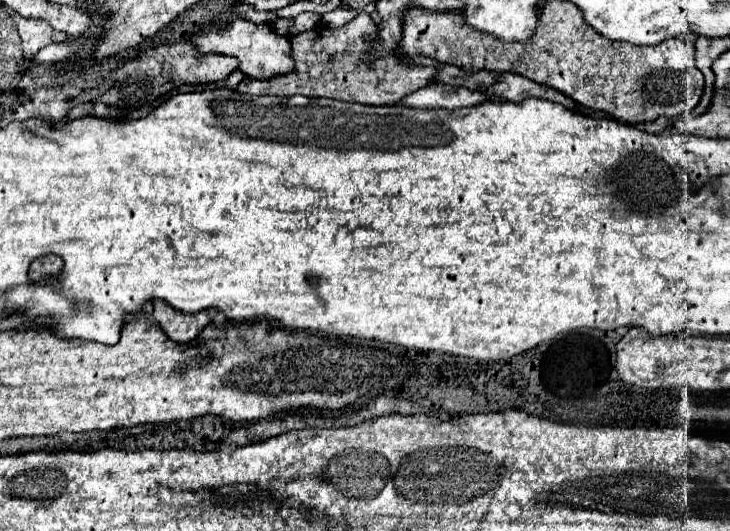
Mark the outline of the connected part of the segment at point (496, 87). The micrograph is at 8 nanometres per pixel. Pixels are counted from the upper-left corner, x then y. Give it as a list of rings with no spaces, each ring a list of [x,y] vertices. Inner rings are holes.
[[[501,74],[499,80],[493,86],[485,88],[483,92],[487,96],[495,96],[495,98],[501,98],[501,100],[507,100],[507,102],[515,102],[515,104],[517,102],[523,102],[523,100],[527,100],[531,96],[535,96],[535,98],[559,102],[565,108],[575,110],[575,102],[569,100],[567,96],[563,96],[561,92],[557,92],[553,88],[547,88],[543,84],[531,82],[529,78],[519,76],[519,74]]]

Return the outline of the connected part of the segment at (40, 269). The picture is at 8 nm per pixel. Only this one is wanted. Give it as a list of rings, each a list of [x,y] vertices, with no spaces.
[[[41,256],[31,264],[31,280],[37,280],[39,276],[55,276],[59,268],[63,268],[63,260],[59,260],[59,256]]]

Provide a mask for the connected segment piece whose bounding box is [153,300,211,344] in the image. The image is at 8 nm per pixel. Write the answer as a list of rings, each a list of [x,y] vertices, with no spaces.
[[[153,300],[153,316],[163,328],[163,332],[179,344],[191,342],[211,322],[207,310],[187,316],[183,312],[175,312],[175,308],[163,304],[161,300]]]

